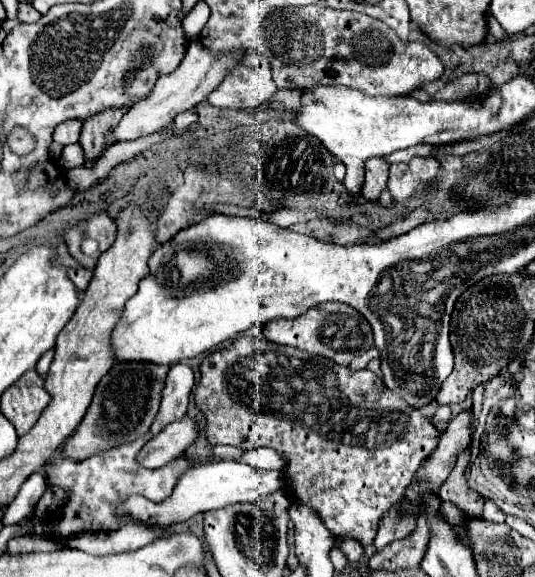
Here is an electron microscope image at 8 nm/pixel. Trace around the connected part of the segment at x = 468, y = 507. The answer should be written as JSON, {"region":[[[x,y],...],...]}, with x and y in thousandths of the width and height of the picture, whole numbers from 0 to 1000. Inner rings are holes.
{"region":[[[877,778],[854,792],[854,806],[836,827],[836,834],[821,847],[821,861],[828,868],[843,868],[854,882],[865,886],[865,903],[858,906],[858,927],[865,927],[865,941],[880,951],[880,934],[873,934],[873,920],[865,920],[865,906],[873,899],[903,899],[903,861],[873,844],[869,816],[877,806]]]}

